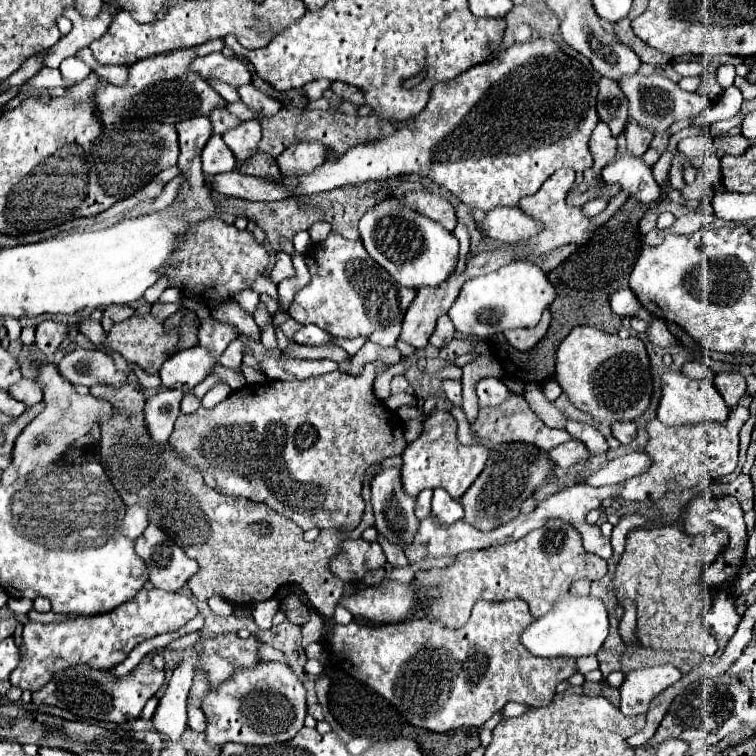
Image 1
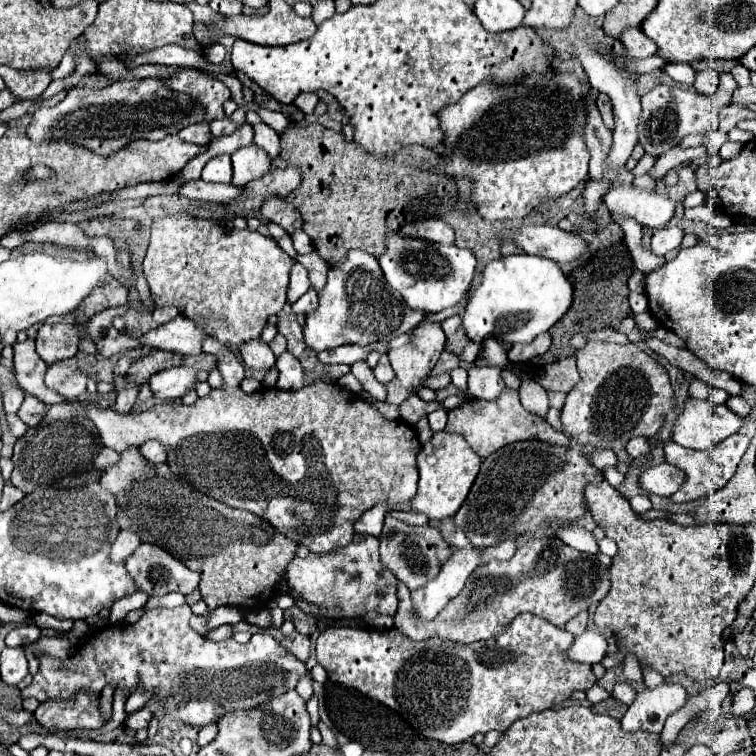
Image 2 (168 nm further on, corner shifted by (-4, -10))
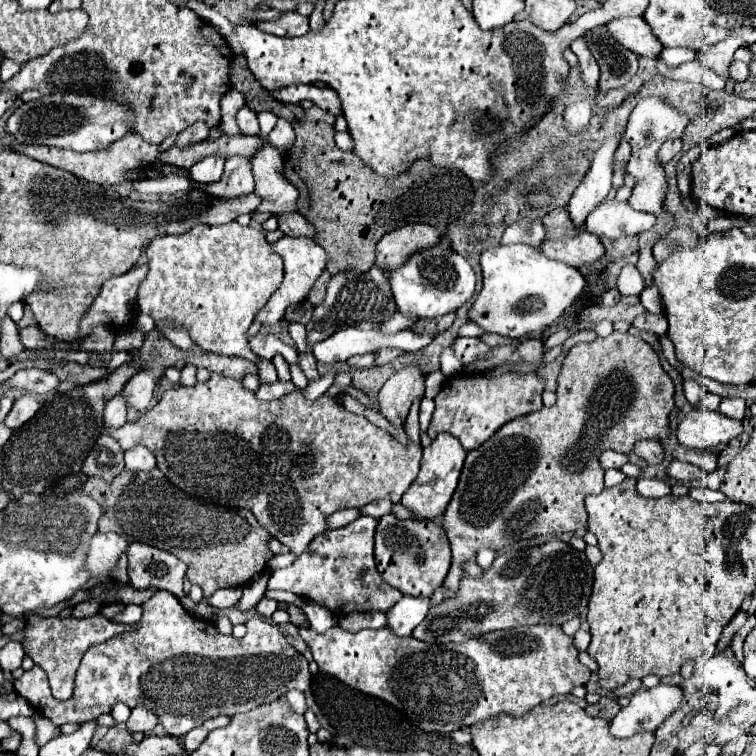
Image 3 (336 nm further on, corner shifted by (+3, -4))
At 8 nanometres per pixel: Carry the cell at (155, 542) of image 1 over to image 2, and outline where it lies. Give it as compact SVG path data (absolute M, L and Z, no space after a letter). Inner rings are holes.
M141 544L127 560L125 566L129 574L135 578L135 584L139 590L145 590L149 596L163 596L169 592L179 592L179 594L191 594L199 586L199 574L189 570L183 562L173 558L169 552L155 544Z

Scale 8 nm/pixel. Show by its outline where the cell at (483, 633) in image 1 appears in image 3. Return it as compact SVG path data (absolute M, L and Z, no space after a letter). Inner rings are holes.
M548 624L488 632L480 638L462 644L430 646L412 636L400 638L394 632L390 632L390 628L346 632L340 626L334 626L324 634L318 634L312 628L300 628L300 636L310 646L312 656L324 674L336 676L350 688L356 688L364 694L386 700L400 712L408 714L408 718L426 732L448 734L462 726L472 726L478 720L494 718L502 712L508 712L512 716L524 716L540 702L552 696L570 694L574 686L584 686L590 680L590 670L580 664L578 650L572 638L566 636L560 626Z

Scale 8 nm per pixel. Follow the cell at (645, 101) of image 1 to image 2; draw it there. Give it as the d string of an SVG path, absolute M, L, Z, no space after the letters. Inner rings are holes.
M723 74L721 76L721 84L717 94L713 96L705 96L705 94L689 94L687 90L679 88L679 86L655 86L651 92L647 92L641 98L643 104L643 112L639 118L639 144L645 148L647 154L653 156L661 156L663 152L667 152L669 148L677 146L681 142L681 138L685 138L687 134L697 134L697 132L709 132L709 128L717 126L717 116L719 110L725 108L727 104L731 104L731 94L735 92L737 84L731 78L731 74Z

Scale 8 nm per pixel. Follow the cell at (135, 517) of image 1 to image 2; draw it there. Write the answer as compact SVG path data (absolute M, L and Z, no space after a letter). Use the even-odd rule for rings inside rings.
M121 530L117 540L113 542L111 548L111 560L113 562L125 562L127 556L131 556L141 544L141 538L135 530Z

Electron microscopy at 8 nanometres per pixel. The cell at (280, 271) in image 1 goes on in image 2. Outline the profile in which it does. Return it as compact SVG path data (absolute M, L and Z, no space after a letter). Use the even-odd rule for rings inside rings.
M295 262L291 266L289 276L291 276L291 280L289 280L289 288L287 288L287 302L295 302L297 298L301 298L309 290L311 282L307 278L307 270L299 262Z

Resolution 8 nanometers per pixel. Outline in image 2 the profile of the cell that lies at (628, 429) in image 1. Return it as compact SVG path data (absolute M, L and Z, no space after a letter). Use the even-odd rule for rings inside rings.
M633 438L631 442L627 442L625 450L631 458L639 458L649 452L649 442L647 442L647 438Z

